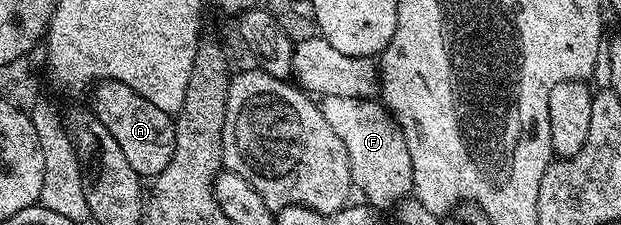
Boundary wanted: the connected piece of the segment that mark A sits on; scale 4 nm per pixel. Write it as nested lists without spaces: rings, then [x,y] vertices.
[[[104,80],[95,83],[92,91],[94,91],[94,104],[92,103],[94,116],[100,118],[108,134],[116,138],[132,170],[136,170],[142,178],[159,176],[164,166],[168,166],[174,153],[174,120],[171,113],[160,110],[160,106],[152,106],[148,98],[140,98],[140,94],[136,94],[124,82]]]

